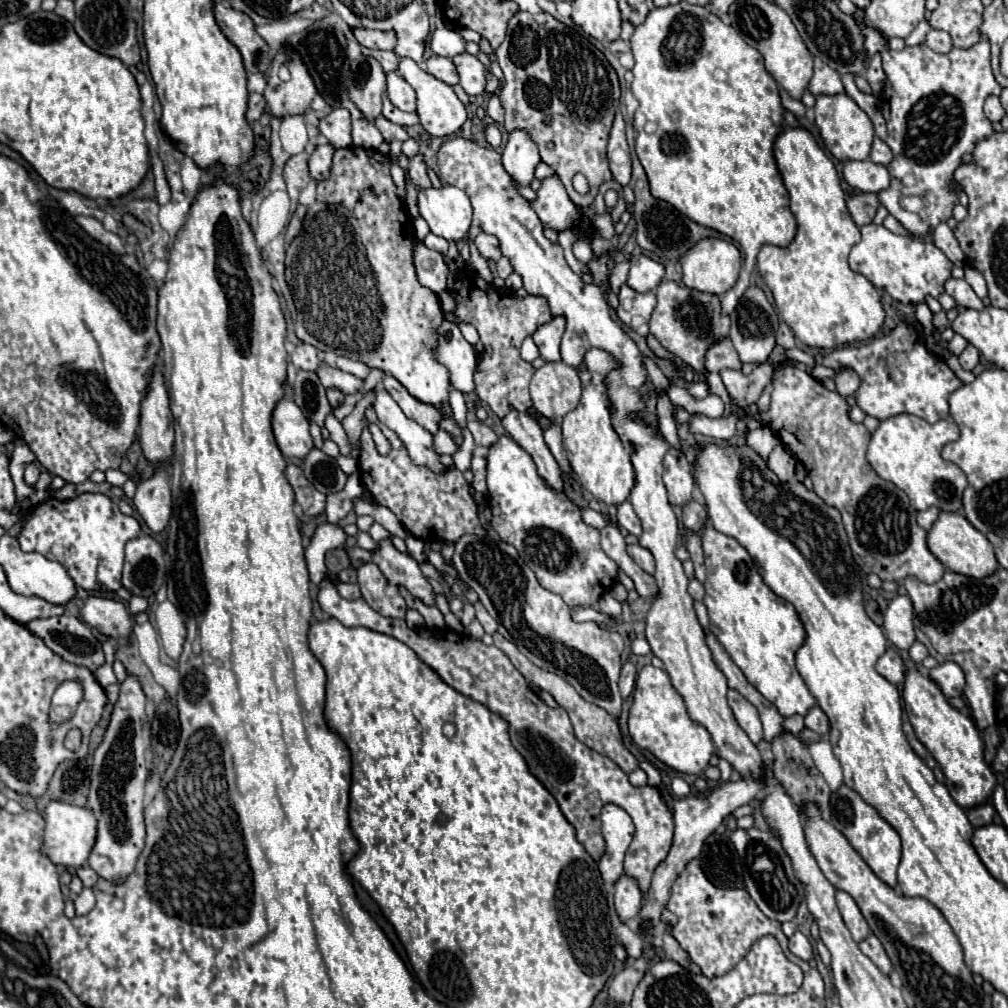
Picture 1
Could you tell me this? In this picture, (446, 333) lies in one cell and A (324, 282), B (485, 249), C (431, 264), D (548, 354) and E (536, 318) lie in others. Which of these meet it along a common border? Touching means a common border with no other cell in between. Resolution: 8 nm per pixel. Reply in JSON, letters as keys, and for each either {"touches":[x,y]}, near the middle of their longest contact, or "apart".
{"A":{"touches":[436,359]},"B":"apart","C":"apart","D":"apart","E":{"touches":[474,369]}}

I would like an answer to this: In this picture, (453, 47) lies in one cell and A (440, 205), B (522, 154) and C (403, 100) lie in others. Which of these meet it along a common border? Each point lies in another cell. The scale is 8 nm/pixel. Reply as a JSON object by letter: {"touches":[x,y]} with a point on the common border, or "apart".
{"A":"apart","B":"apart","C":"apart"}

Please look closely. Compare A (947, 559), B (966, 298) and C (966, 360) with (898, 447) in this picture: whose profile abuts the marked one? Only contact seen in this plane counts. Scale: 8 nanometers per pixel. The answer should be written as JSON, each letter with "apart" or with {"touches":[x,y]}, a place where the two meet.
{"A":{"touches":[951,511]},"B":"apart","C":"apart"}

